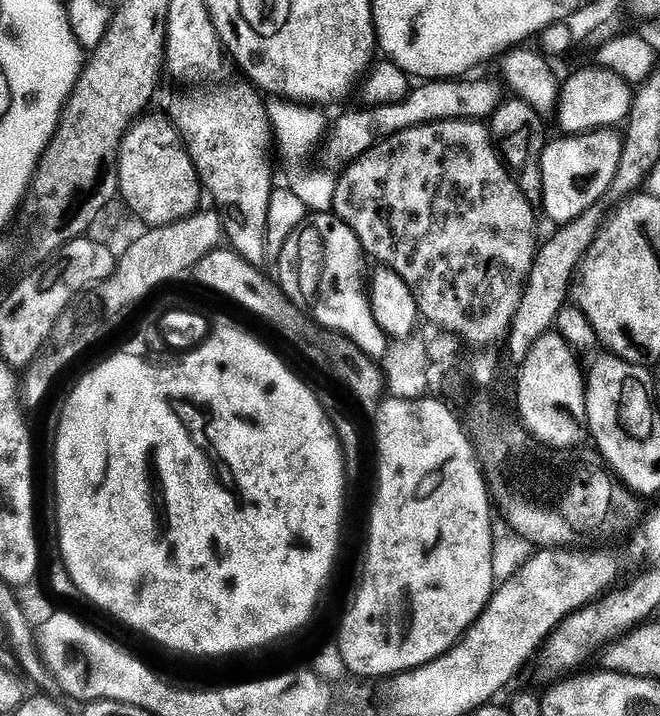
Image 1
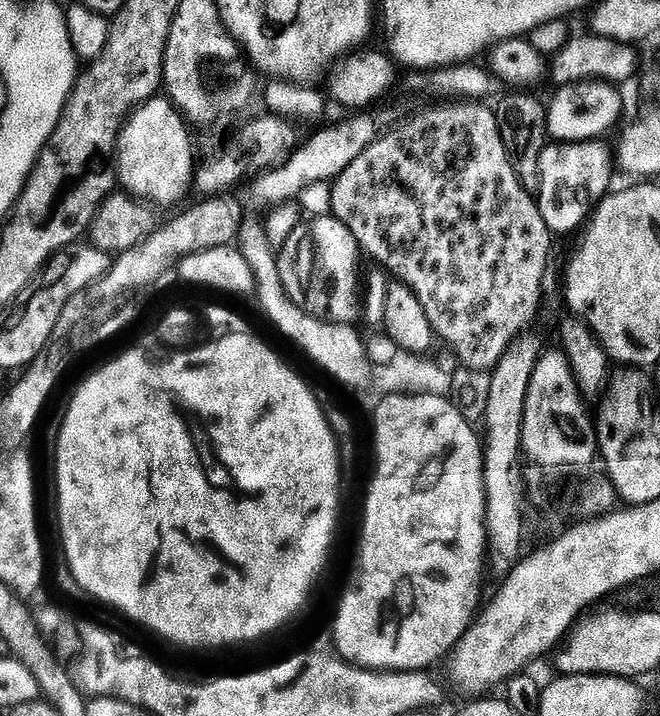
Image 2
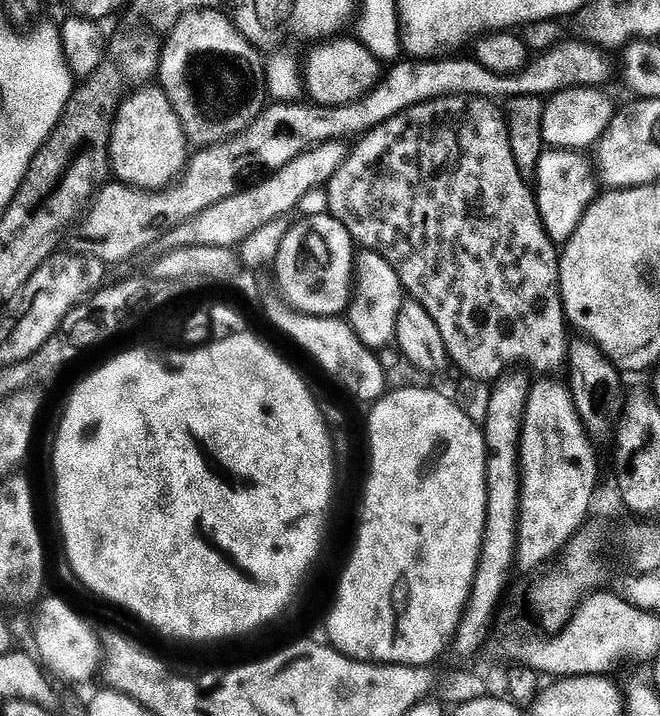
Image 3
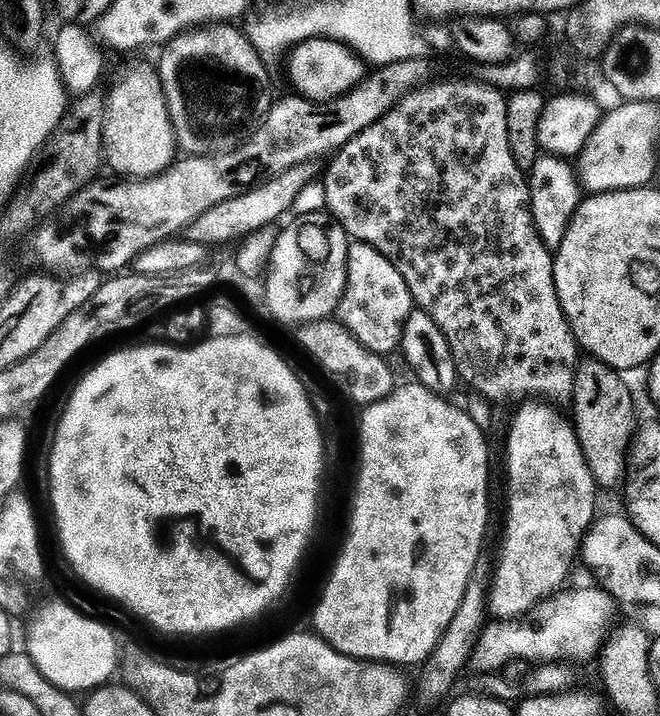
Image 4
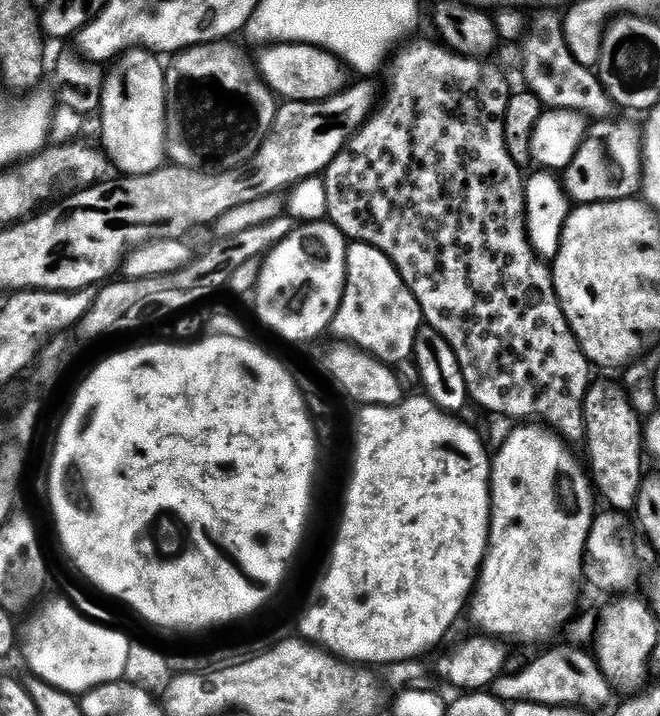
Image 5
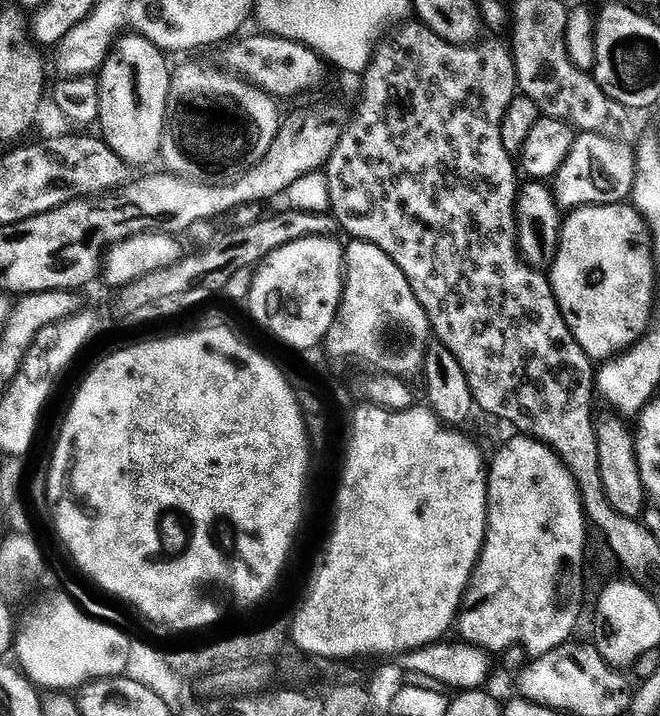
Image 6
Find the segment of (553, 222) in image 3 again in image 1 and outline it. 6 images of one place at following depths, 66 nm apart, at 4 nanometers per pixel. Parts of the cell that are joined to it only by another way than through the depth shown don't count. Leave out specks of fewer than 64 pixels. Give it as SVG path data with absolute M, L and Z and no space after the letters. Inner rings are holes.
M597 130L594 132L585 132L583 134L568 134L563 138L564 140L552 140L549 139L544 146L544 153L542 154L542 186L544 187L544 202L542 205L542 212L544 211L550 219L553 220L553 225L561 226L563 224L569 224L572 220L581 216L586 210L590 210L590 206L601 203L608 196L610 186L614 182L614 178L618 174L620 169L620 159L622 158L622 150L624 148L624 142L621 133L616 130Z

